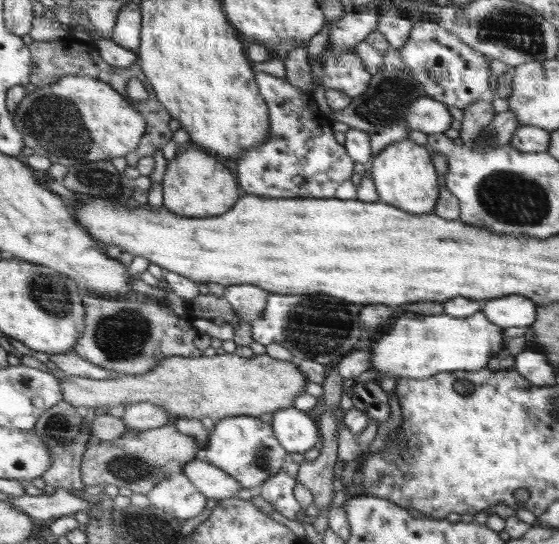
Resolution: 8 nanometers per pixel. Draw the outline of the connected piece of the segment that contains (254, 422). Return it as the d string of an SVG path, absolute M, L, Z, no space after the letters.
M242 415L223 418L215 425L210 432L208 447L202 452L206 462L230 474L240 482L242 488L257 489L268 478L279 473L286 458L286 450L268 424L258 420L258 417Z

